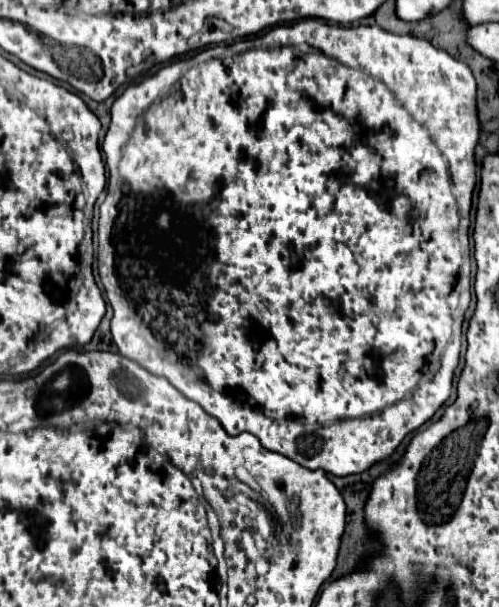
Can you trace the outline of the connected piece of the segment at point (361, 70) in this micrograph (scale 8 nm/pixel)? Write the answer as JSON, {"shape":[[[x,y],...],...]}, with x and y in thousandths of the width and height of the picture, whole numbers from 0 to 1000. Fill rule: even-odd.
{"shape":[[[603,33],[603,36],[587,40],[587,43],[547,46],[535,56],[527,56],[519,63],[507,63],[507,66],[483,66],[483,69],[451,76],[451,79],[443,79],[443,76],[415,79],[415,82],[399,86],[387,96],[375,96],[367,102],[351,102],[351,105],[339,105],[339,109],[323,112],[315,122],[291,129],[279,138],[255,142],[251,152],[230,165],[230,171],[222,178],[222,208],[218,208],[218,214],[210,221],[210,231],[206,231],[210,270],[218,277],[218,306],[214,306],[214,326],[202,336],[202,359],[198,359],[198,379],[194,379],[194,389],[198,389],[198,418],[194,418],[198,455],[202,455],[202,465],[206,465],[214,494],[222,501],[222,507],[226,507],[222,550],[226,550],[230,570],[238,573],[238,583],[259,590],[259,593],[271,593],[279,603],[287,603],[303,616],[331,619],[359,646],[367,646],[367,652],[391,659],[419,685],[435,689],[455,715],[475,718],[483,712],[499,712],[499,715],[515,718],[519,728],[535,741],[559,745],[559,748],[583,755],[587,761],[595,761],[607,771],[619,771],[619,774],[643,771],[643,774],[651,774],[651,778],[659,778],[667,784],[699,784],[699,781],[731,778],[747,764],[780,755],[792,745],[792,738],[808,728],[808,722],[816,715],[824,715],[840,702],[848,702],[892,666],[892,659],[904,649],[908,613],[912,613],[916,596],[920,596],[924,537],[928,537],[930,517],[940,506],[940,494],[944,494],[940,346],[944,346],[944,323],[948,323],[948,310],[952,310],[948,250],[952,250],[952,241],[956,241],[956,231],[960,231],[960,194],[956,191],[956,175],[952,175],[952,148],[956,148],[956,142],[952,142],[952,129],[948,129],[940,109],[932,102],[924,102],[924,99],[912,99],[892,82],[876,82],[868,72],[860,72],[848,63],[784,56],[784,53],[772,53],[760,43],[699,43],[699,46],[687,46],[687,43],[647,40],[639,33]],[[900,293],[904,293],[908,320],[904,320],[904,310],[900,310]],[[395,504],[419,504],[419,507],[411,507],[411,514],[399,514]],[[371,563],[387,563],[383,573],[391,580],[391,590],[379,590],[379,583],[363,583],[371,577]],[[391,600],[407,610],[407,619],[387,610]]]}

